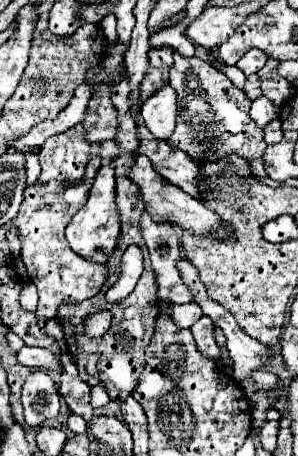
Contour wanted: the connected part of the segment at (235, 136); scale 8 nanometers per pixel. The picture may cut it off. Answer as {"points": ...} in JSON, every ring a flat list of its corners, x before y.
{"points":[[174,53,174,67,170,69,170,85,174,87,178,99,178,121,176,131,168,139,172,149,184,151,192,161,196,163,208,163,208,161,220,161,232,153,246,157,250,163,250,169,258,181,264,185,280,185,278,181,272,181,262,163,262,155,266,149,264,143,264,131,250,119,250,99,242,89,236,89,232,81,216,71,206,61,192,57,186,59,178,53]]}

